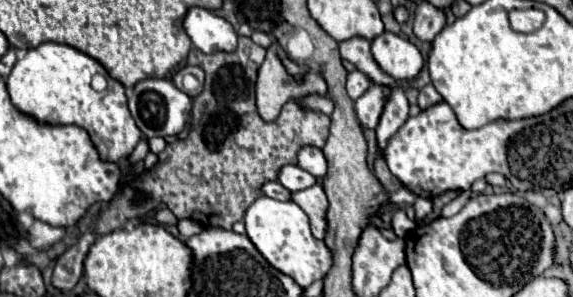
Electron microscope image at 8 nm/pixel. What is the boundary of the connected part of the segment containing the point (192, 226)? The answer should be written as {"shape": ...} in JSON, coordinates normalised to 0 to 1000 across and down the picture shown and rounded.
{"shape":[[[316,737],[309,764],[312,764],[319,798],[333,798],[333,791],[344,791],[347,778],[354,778],[354,764],[344,744],[337,744],[337,737]]]}

